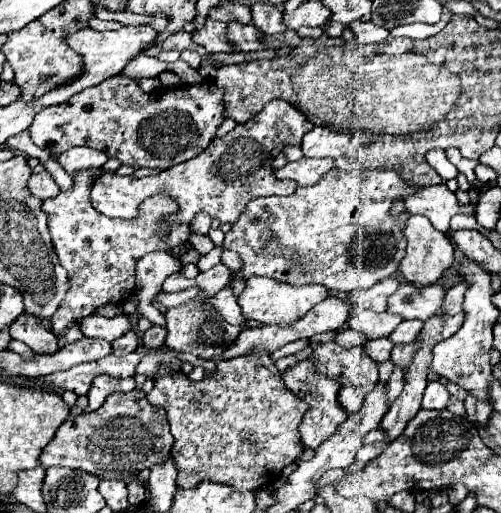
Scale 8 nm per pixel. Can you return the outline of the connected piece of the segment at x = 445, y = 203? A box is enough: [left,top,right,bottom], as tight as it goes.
[393,182,475,232]

